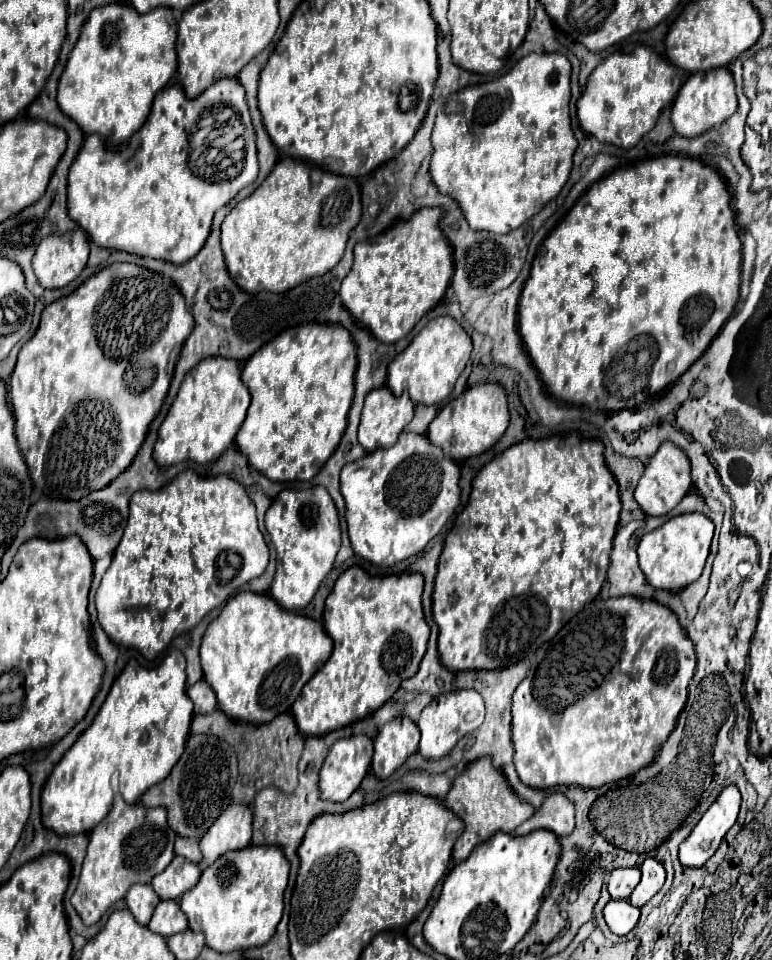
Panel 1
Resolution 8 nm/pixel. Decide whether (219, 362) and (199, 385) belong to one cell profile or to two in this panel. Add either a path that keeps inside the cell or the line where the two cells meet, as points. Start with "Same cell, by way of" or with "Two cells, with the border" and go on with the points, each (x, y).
Same cell, by way of (199, 380)

